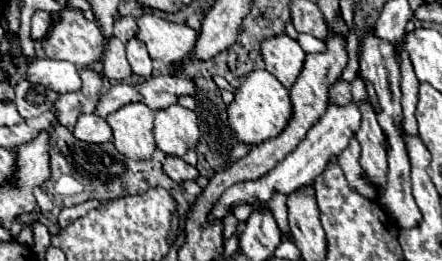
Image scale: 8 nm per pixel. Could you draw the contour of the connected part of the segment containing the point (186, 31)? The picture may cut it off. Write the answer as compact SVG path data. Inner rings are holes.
M141 16L137 18L137 24L137 38L147 44L147 52L153 60L177 64L189 58L197 40L197 30L161 20L157 16Z

